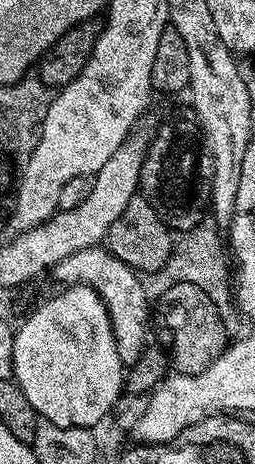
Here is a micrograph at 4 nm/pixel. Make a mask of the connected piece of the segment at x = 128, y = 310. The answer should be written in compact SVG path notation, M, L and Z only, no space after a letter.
M102 244L89 247L85 251L77 251L69 255L69 259L61 259L53 270L53 276L63 281L64 286L88 285L101 295L109 311L109 319L113 327L113 335L117 343L117 355L124 367L133 366L142 357L144 349L149 345L147 339L147 320L152 320L153 305L147 302L147 289L143 286L144 278L136 270L129 268L121 259L117 259Z

